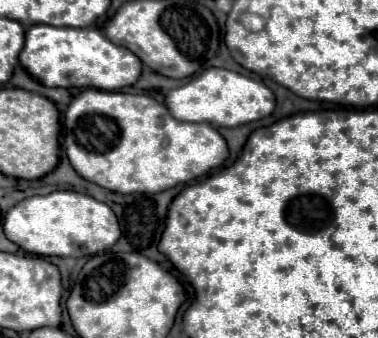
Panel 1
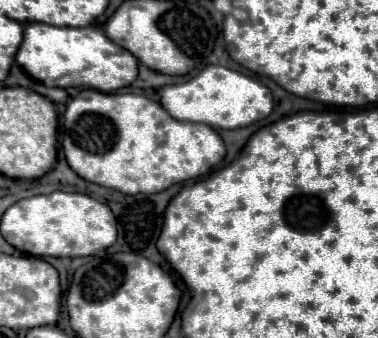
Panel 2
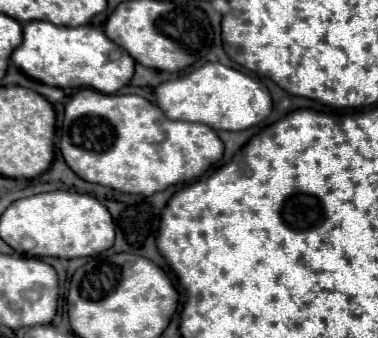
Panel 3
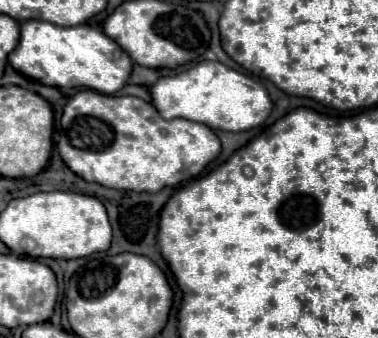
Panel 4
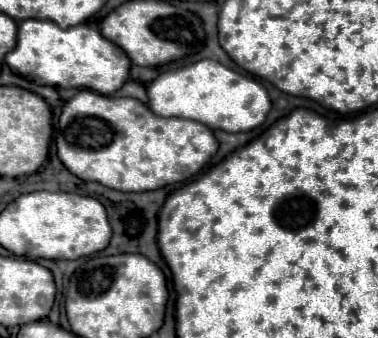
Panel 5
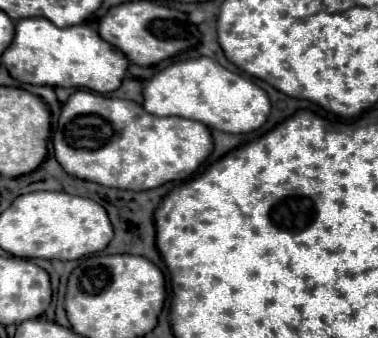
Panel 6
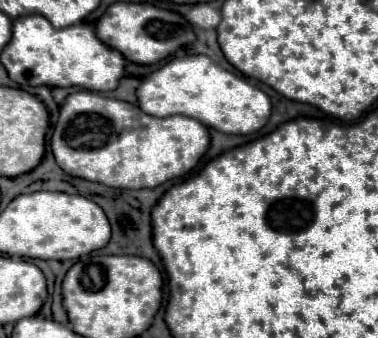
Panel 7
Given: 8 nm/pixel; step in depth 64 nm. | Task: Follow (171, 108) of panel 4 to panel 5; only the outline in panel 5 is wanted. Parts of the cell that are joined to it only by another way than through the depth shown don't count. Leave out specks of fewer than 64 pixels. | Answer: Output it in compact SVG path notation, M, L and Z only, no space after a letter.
M198 60L178 70L162 72L148 86L148 108L156 116L178 116L206 124L212 130L248 132L260 126L270 112L270 98L254 78L238 74L216 60Z

